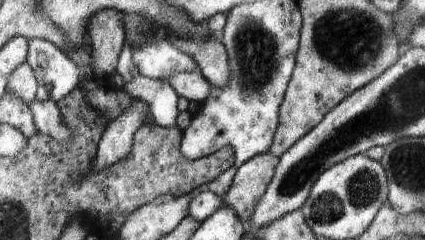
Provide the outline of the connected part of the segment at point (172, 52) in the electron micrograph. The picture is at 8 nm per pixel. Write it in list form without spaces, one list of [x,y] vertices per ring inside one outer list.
[[[145,36],[141,42],[145,44],[139,44],[137,50],[131,51],[133,64],[139,75],[165,80],[176,74],[200,72],[200,65],[193,60],[193,56],[173,48],[171,42],[153,42],[153,38],[149,40],[149,36]]]

